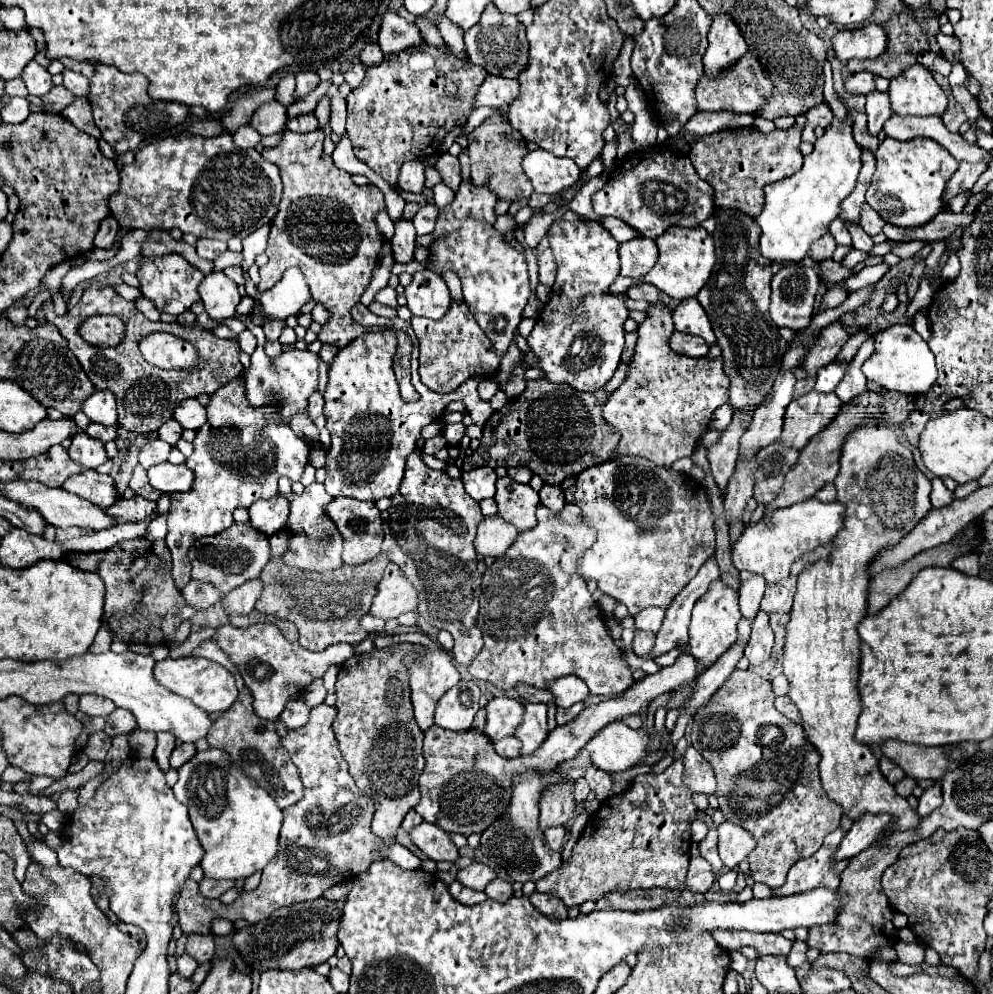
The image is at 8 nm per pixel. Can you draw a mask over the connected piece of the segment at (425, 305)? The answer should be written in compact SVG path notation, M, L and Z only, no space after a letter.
M418 271L412 277L412 283L404 291L412 315L442 319L452 305L444 279L432 271Z

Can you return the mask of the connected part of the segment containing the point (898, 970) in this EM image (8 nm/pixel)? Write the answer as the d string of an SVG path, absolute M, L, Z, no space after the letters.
M892 963L890 969L892 969L894 975L900 975L900 977L908 977L908 975L916 975L916 973L922 973L924 971L918 965L904 965L904 963Z

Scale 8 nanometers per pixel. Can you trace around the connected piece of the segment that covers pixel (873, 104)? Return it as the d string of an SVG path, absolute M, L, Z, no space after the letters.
M880 91L868 93L866 99L868 99L868 103L866 103L868 131L870 131L870 135L878 135L882 131L884 121L892 115L890 99L888 99L888 93L880 93Z

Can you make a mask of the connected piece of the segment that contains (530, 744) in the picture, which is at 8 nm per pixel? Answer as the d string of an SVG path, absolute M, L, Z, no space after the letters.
M526 703L524 719L516 727L514 735L522 741L522 755L530 755L534 749L538 749L548 735L546 705L544 703Z

